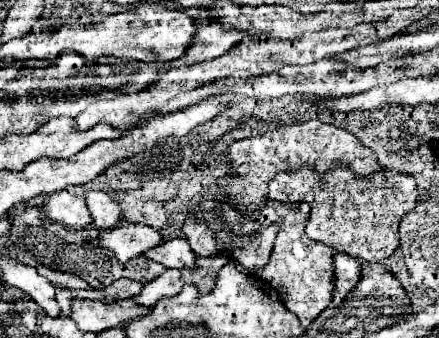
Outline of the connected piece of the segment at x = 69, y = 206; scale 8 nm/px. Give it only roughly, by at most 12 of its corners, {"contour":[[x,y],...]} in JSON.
{"contour":[[67,190],[47,194],[43,212],[57,224],[93,222],[85,198]]}

